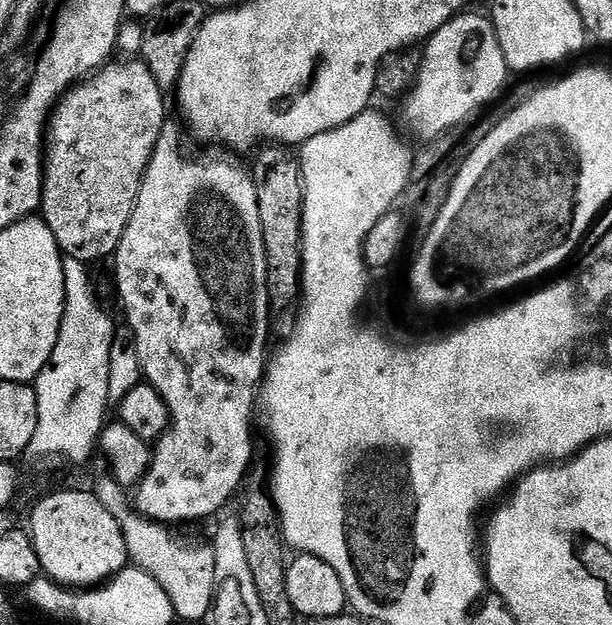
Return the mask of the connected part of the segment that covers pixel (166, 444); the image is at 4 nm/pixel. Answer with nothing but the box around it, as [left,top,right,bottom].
[114,121,270,525]

